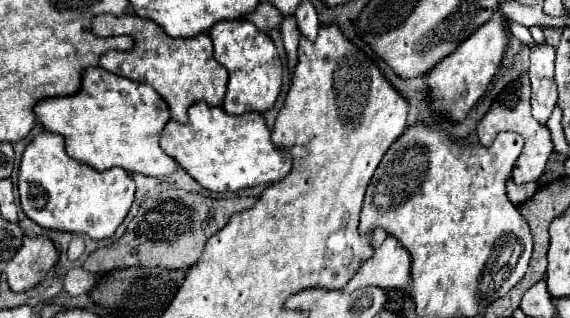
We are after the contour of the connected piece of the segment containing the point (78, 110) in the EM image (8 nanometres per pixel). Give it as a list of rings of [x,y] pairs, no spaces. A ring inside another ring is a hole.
[[[85,68],[81,72],[81,88],[73,96],[45,98],[33,106],[37,122],[65,138],[65,150],[71,158],[97,168],[109,170],[119,166],[129,174],[139,172],[145,176],[169,176],[177,164],[161,146],[159,136],[169,120],[169,108],[147,84],[131,82],[123,76],[113,76],[103,68]]]

